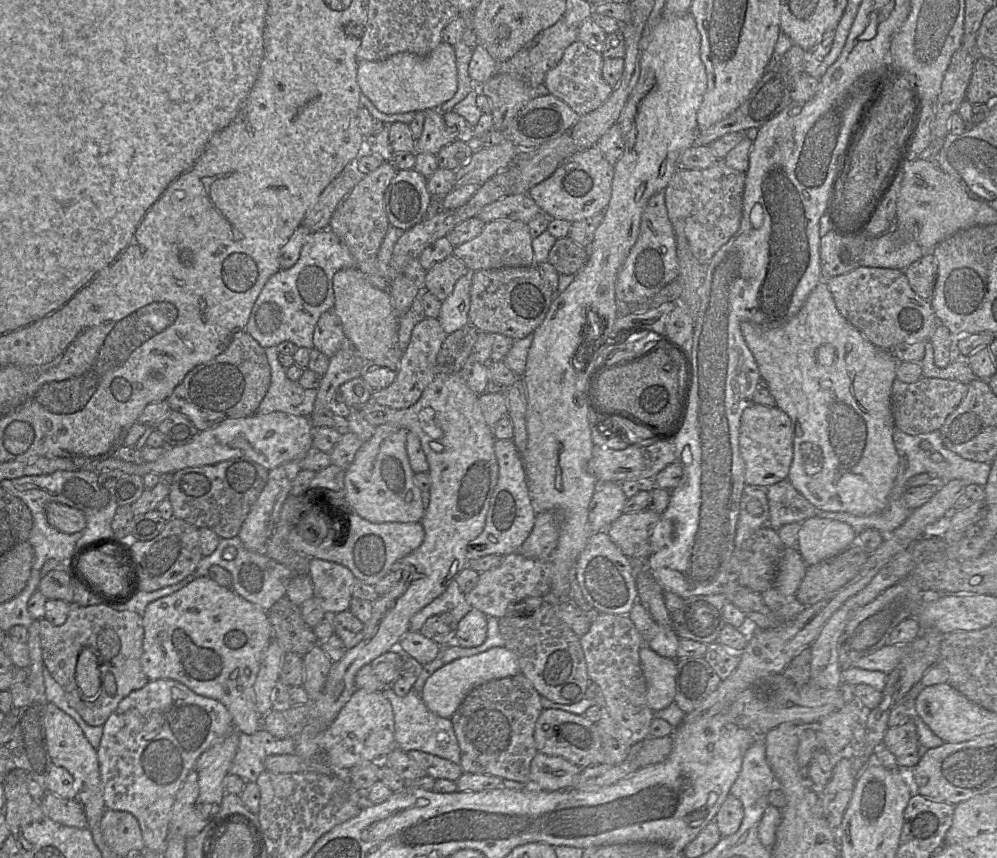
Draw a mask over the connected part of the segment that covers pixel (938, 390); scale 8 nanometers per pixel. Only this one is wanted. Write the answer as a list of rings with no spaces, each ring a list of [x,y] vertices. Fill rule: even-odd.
[[[921,377],[914,383],[903,383],[895,379],[891,390],[891,411],[895,427],[909,435],[939,430],[966,393],[967,384],[956,380]]]

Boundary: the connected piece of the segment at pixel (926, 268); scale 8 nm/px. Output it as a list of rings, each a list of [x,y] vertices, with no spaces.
[[[932,252],[913,262],[904,270],[911,289],[922,299],[930,300],[937,276],[938,266]]]

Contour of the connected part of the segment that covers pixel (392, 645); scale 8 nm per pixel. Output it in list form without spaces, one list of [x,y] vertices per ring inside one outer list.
[[[438,373],[425,388],[419,400],[408,408],[393,409],[379,405],[372,400],[358,407],[363,418],[374,427],[382,424],[400,425],[419,437],[429,465],[430,477],[430,501],[420,521],[425,531],[425,537],[417,549],[399,559],[400,580],[389,592],[379,596],[373,602],[371,618],[364,624],[363,638],[353,648],[347,649],[339,661],[332,663],[321,693],[315,700],[310,701],[307,723],[301,734],[294,739],[294,754],[305,761],[327,762],[316,743],[316,737],[332,724],[340,710],[357,690],[355,685],[357,672],[381,654],[396,649],[399,640],[409,631],[411,617],[441,595],[450,582],[455,580],[457,575],[469,564],[467,545],[478,537],[485,527],[490,499],[498,479],[498,463],[494,453],[495,438],[492,429],[484,420],[478,397],[479,395],[467,386],[459,373]]]

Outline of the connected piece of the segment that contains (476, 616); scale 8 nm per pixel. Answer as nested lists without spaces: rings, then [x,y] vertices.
[[[472,608],[458,623],[454,632],[454,644],[461,647],[476,647],[487,637],[487,616]]]

